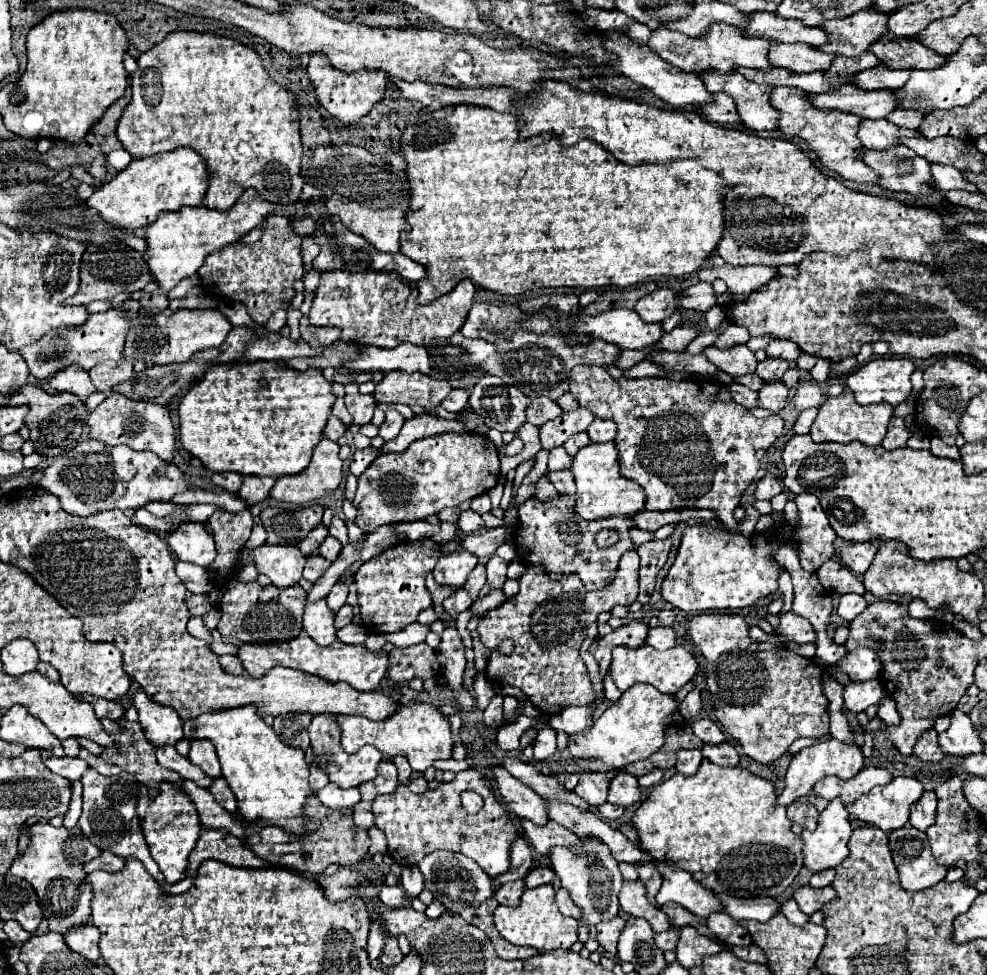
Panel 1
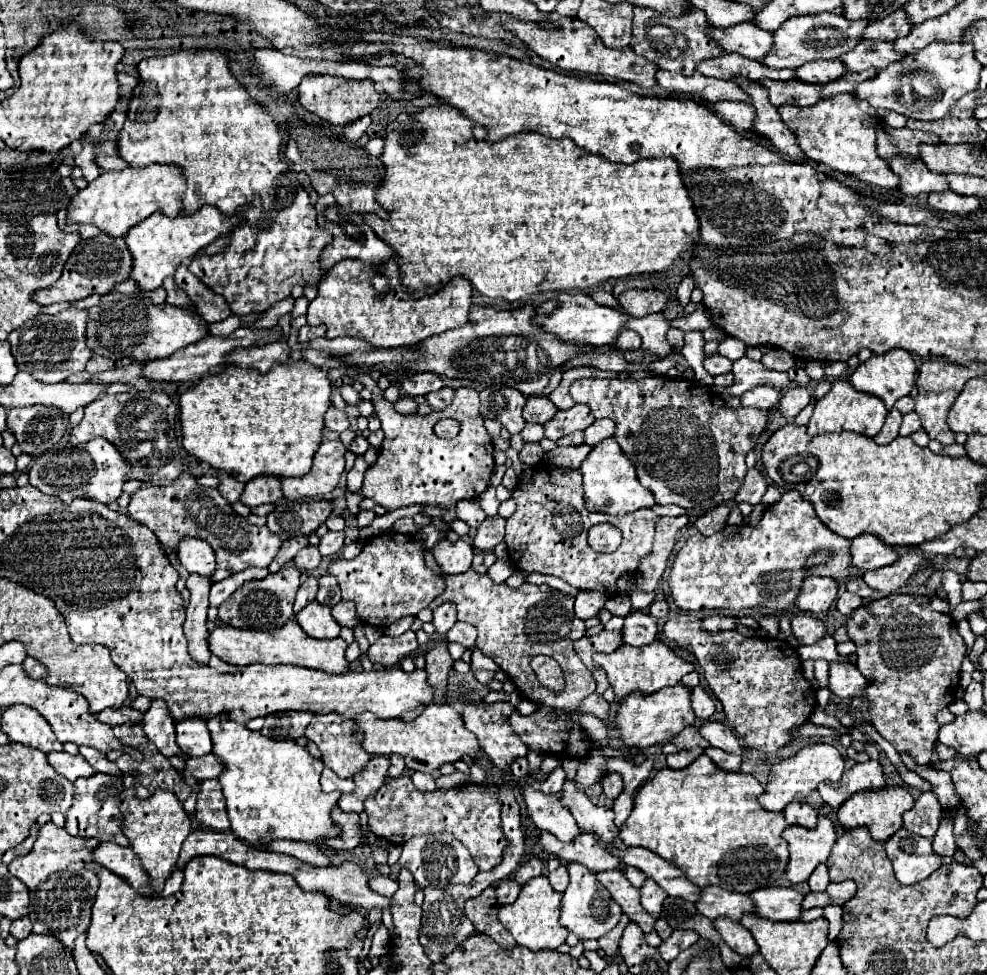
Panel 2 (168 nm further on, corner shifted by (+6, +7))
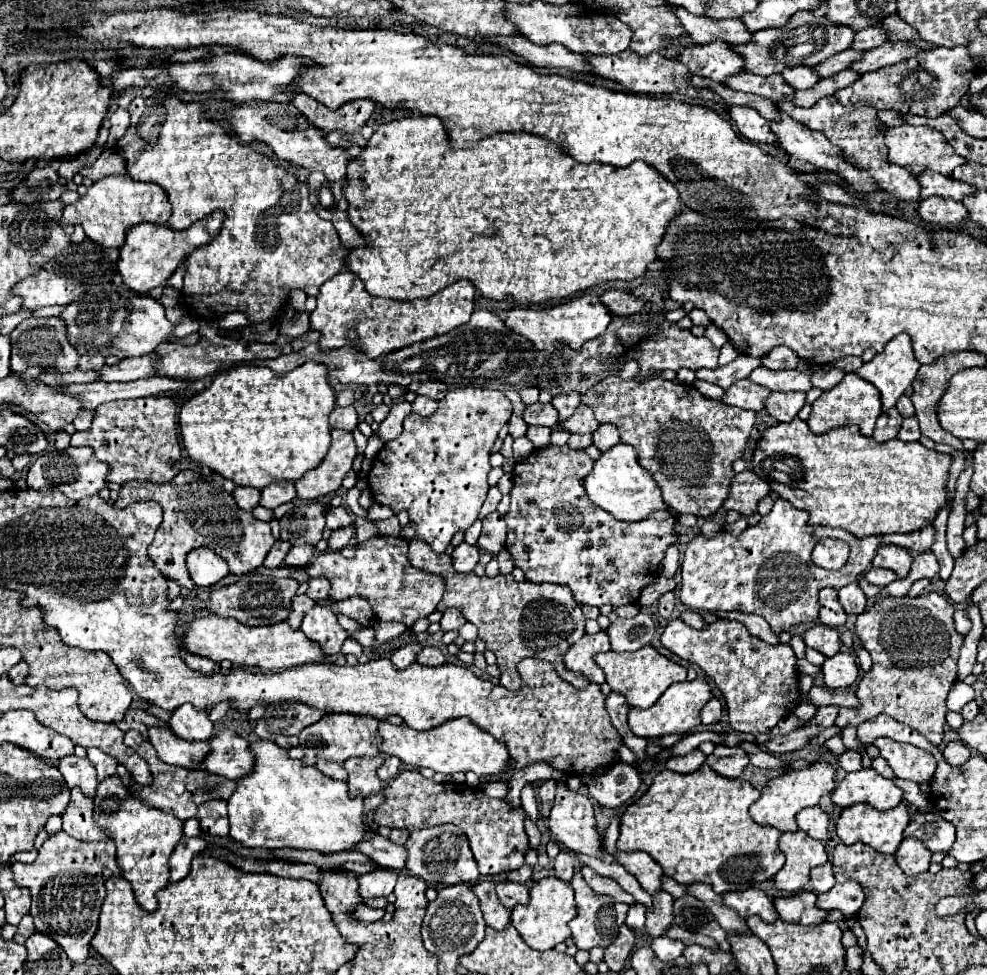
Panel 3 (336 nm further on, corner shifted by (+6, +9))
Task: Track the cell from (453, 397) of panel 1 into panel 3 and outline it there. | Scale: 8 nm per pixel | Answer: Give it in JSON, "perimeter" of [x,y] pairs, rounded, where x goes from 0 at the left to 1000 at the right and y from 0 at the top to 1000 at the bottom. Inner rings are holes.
{"perimeter":[[[424,405],[417,413],[417,422],[421,422],[426,428],[434,428],[436,424],[442,422],[442,417],[444,417],[442,411],[436,411],[434,407],[428,407],[428,405]]]}

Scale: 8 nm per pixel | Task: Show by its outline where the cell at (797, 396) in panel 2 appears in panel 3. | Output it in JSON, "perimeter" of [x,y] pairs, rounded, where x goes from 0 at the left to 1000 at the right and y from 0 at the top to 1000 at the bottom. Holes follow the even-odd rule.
{"perimeter":[[[784,401],[778,411],[774,411],[774,419],[790,434],[798,434],[802,432],[809,422],[813,419],[813,415],[817,413],[817,403],[811,403],[811,401]]]}

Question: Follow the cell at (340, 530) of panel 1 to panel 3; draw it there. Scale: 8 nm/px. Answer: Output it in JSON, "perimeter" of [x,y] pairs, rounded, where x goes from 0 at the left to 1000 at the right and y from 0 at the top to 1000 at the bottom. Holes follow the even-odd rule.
{"perimeter":[[[336,520],[332,526],[330,526],[330,541],[334,545],[338,543],[344,543],[344,541],[353,541],[357,536],[357,530],[355,526],[351,524],[351,520]]]}

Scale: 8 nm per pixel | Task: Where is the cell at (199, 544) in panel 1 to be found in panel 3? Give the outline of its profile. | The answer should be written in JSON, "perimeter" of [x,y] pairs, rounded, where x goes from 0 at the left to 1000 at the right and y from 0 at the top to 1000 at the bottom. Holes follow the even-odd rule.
{"perimeter":[[[207,561],[193,565],[188,577],[190,577],[193,592],[201,602],[215,602],[223,594],[233,590],[229,575],[225,571],[221,571],[217,565],[207,563]]]}

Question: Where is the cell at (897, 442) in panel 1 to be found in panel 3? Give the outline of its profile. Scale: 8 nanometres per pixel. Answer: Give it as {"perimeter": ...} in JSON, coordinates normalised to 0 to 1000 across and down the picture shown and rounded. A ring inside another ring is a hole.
{"perimeter":[[[904,417],[904,419],[900,419],[898,424],[894,424],[894,426],[890,428],[883,450],[888,450],[890,454],[902,452],[902,450],[906,450],[906,448],[910,446],[912,436],[914,436],[914,426],[910,424],[908,417]]]}

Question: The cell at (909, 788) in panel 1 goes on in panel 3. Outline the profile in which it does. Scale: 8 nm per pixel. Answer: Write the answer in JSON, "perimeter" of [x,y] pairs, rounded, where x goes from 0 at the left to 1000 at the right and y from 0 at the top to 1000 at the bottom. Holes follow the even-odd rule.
{"perimeter":[[[869,824],[869,826],[853,830],[851,840],[847,842],[847,856],[851,858],[851,863],[855,867],[865,867],[867,863],[873,863],[892,875],[906,877],[912,863],[916,861],[914,854],[918,850],[920,842],[922,842],[922,836],[920,836],[920,830],[916,826],[910,826],[906,830],[900,830],[900,832],[890,832],[890,830],[883,830],[881,826]]]}

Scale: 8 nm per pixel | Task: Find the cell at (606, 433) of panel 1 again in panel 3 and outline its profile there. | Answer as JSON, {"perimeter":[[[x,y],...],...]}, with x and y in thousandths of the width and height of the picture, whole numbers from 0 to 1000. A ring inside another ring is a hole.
{"perimeter":[[[618,434],[608,436],[606,442],[604,442],[600,448],[602,448],[602,456],[604,456],[610,465],[616,463],[620,456],[626,456],[626,454],[628,454],[626,440],[624,440],[624,436],[618,436]]]}

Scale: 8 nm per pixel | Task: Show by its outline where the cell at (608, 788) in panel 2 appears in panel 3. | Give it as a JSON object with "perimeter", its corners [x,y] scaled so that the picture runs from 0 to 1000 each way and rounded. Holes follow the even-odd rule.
{"perimeter":[[[624,783],[596,805],[596,813],[610,828],[622,830],[634,824],[646,811],[648,803],[648,795],[642,787],[634,783]]]}

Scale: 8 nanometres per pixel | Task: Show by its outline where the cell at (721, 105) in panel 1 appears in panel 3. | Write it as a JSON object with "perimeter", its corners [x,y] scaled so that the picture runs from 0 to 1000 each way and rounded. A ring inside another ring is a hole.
{"perimeter":[[[744,110],[744,112],[740,112],[740,120],[756,145],[780,147],[780,149],[788,147],[786,138],[780,132],[780,124],[770,120],[770,116],[766,116],[766,112]]]}

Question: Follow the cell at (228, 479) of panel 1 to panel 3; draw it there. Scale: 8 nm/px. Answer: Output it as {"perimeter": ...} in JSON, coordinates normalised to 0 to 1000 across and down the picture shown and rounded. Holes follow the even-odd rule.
{"perimeter":[[[239,499],[237,512],[243,518],[243,522],[255,524],[257,520],[263,518],[263,504],[261,502],[255,502],[255,499]]]}

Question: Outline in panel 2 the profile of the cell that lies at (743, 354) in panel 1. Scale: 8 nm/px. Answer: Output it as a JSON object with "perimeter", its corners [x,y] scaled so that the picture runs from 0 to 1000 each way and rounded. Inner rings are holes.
{"perimeter":[[[758,366],[746,368],[742,372],[744,383],[744,395],[742,397],[722,396],[720,399],[726,405],[735,408],[737,406],[751,406],[758,399],[764,399],[766,395],[782,395],[786,399],[796,399],[800,395],[800,389],[796,383],[786,383],[780,378],[774,378],[770,370],[762,370]]]}

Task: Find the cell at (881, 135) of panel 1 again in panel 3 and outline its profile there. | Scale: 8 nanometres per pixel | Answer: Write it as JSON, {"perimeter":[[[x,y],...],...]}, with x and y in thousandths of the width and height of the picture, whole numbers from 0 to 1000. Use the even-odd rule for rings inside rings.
{"perimeter":[[[920,126],[912,128],[912,130],[904,130],[898,134],[898,149],[902,153],[900,157],[900,165],[908,167],[924,177],[934,177],[934,175],[950,175],[954,179],[963,179],[971,169],[977,169],[979,165],[967,157],[967,153],[960,149],[960,145],[956,143],[956,138],[944,130],[932,128],[932,130],[924,130]]]}

